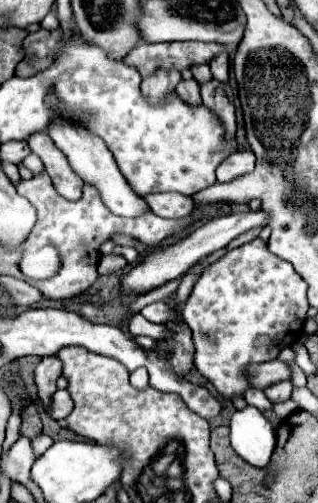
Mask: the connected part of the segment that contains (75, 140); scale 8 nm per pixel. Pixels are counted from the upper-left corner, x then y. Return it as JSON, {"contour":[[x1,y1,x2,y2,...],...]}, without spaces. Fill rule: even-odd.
{"contour":[[56,120,52,122,52,126,48,128,48,136,54,140,54,144,66,154,72,170,88,184,92,184,100,196,102,196,102,202,106,204,106,208,116,214,116,216,128,216,128,218,136,218,144,212,150,210,148,202,138,196,132,186,128,184,128,180,122,176,120,168,116,166,116,160,112,158,112,152,108,150,108,146,102,142,102,138,90,134,86,128,74,124,74,122,68,122,68,120]]}

